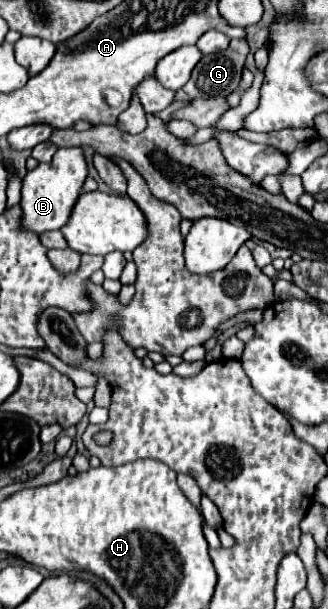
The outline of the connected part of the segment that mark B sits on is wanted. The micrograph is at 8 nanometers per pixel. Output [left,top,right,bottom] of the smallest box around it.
[21,148,87,234]

